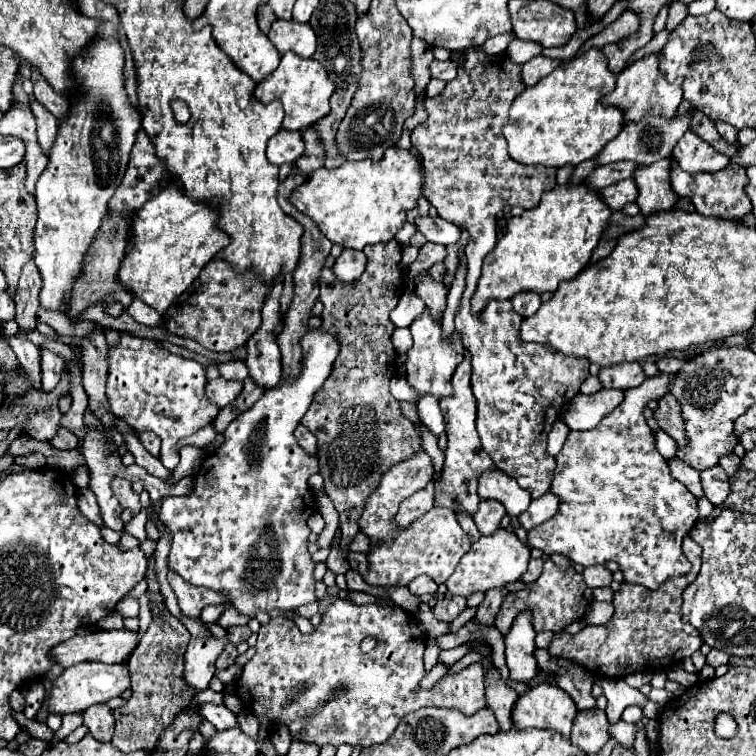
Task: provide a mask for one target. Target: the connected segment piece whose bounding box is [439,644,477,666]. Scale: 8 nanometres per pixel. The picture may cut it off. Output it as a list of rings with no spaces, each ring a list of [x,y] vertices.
[[[463,644],[463,646],[459,646],[459,648],[453,648],[453,650],[443,650],[443,652],[439,654],[439,662],[451,666],[451,664],[459,662],[459,660],[461,660],[465,654],[469,654],[469,652],[477,652],[477,650],[471,650],[471,646],[467,646],[467,644]]]

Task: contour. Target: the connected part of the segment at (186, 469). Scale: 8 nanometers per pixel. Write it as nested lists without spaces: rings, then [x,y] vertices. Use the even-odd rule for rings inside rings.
[[[185,446],[185,448],[181,448],[179,454],[181,454],[181,460],[175,466],[175,470],[171,470],[171,476],[165,480],[167,484],[177,484],[181,478],[193,476],[195,470],[197,470],[197,466],[203,460],[203,450],[199,450],[195,446]]]

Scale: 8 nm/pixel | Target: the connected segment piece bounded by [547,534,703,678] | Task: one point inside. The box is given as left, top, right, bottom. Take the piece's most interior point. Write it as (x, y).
(646, 631)

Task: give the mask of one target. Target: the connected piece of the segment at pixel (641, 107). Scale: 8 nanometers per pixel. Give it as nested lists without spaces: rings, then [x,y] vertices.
[[[649,54],[643,60],[631,64],[629,68],[625,68],[617,76],[615,90],[611,94],[607,94],[605,98],[601,98],[601,104],[615,106],[615,108],[623,110],[623,118],[625,118],[623,124],[639,122],[647,114],[671,118],[671,116],[675,116],[677,106],[681,104],[681,82],[673,82],[673,84],[665,82],[665,76],[659,72],[659,56]]]

